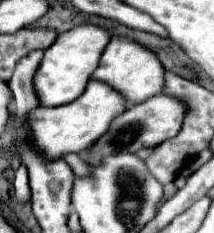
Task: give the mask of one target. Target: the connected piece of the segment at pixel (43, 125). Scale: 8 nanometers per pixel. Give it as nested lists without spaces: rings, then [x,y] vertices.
[[[92,79],[86,91],[76,101],[60,107],[40,107],[32,111],[32,139],[48,159],[60,159],[66,153],[80,153],[84,151],[84,147],[92,147],[92,143],[96,143],[96,139],[100,139],[100,135],[108,131],[112,119],[116,119],[116,115],[122,115],[126,107],[126,99],[116,89],[100,83],[98,79]]]

